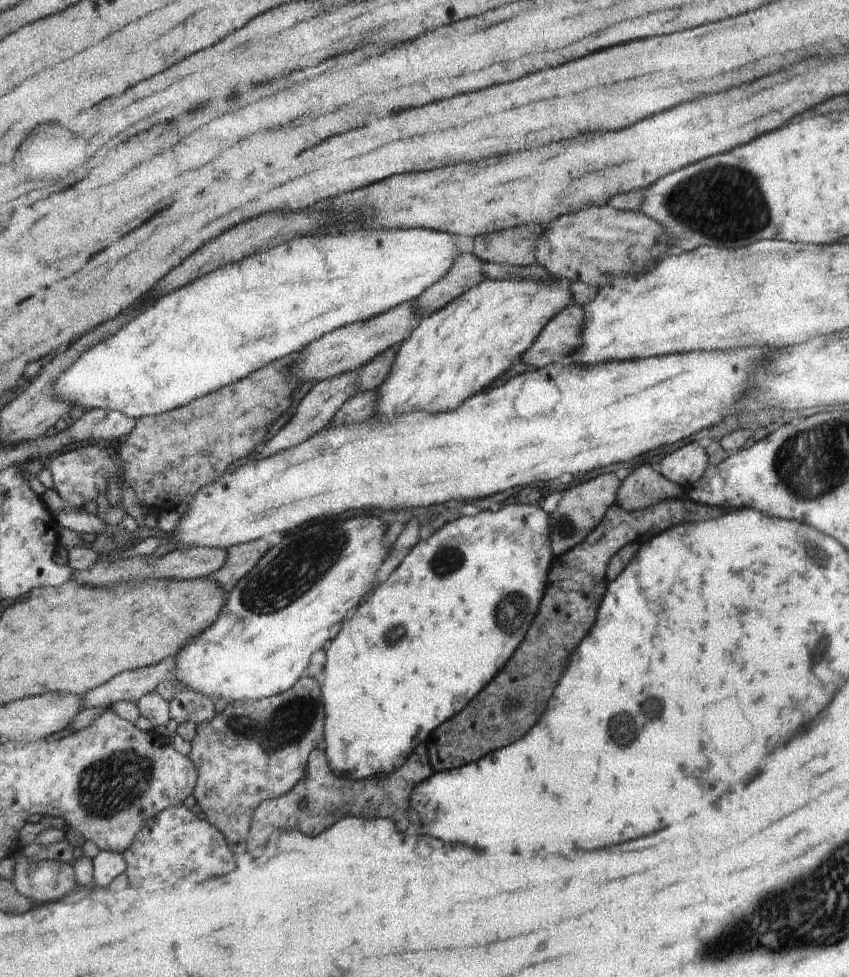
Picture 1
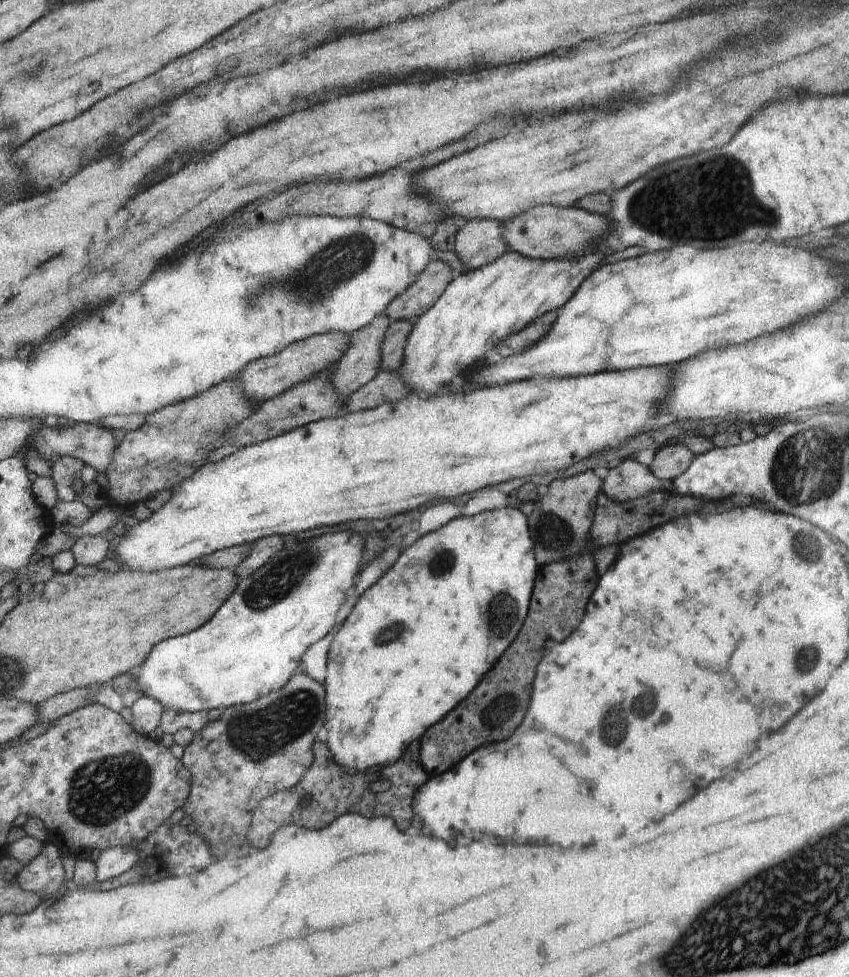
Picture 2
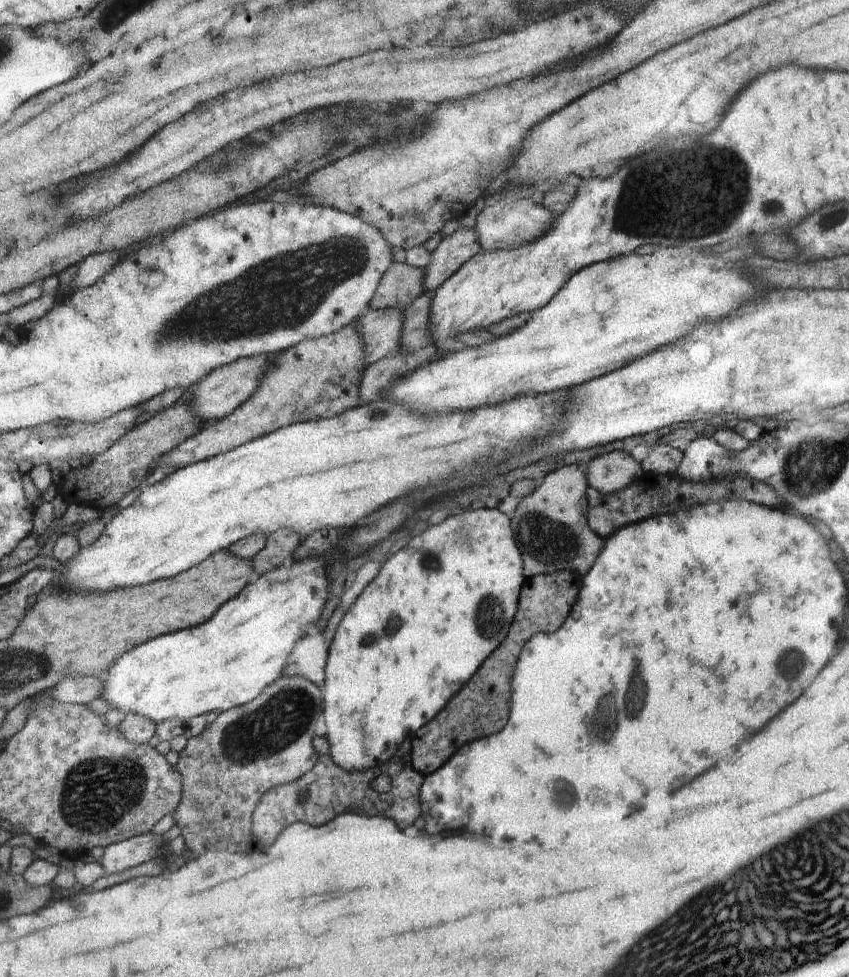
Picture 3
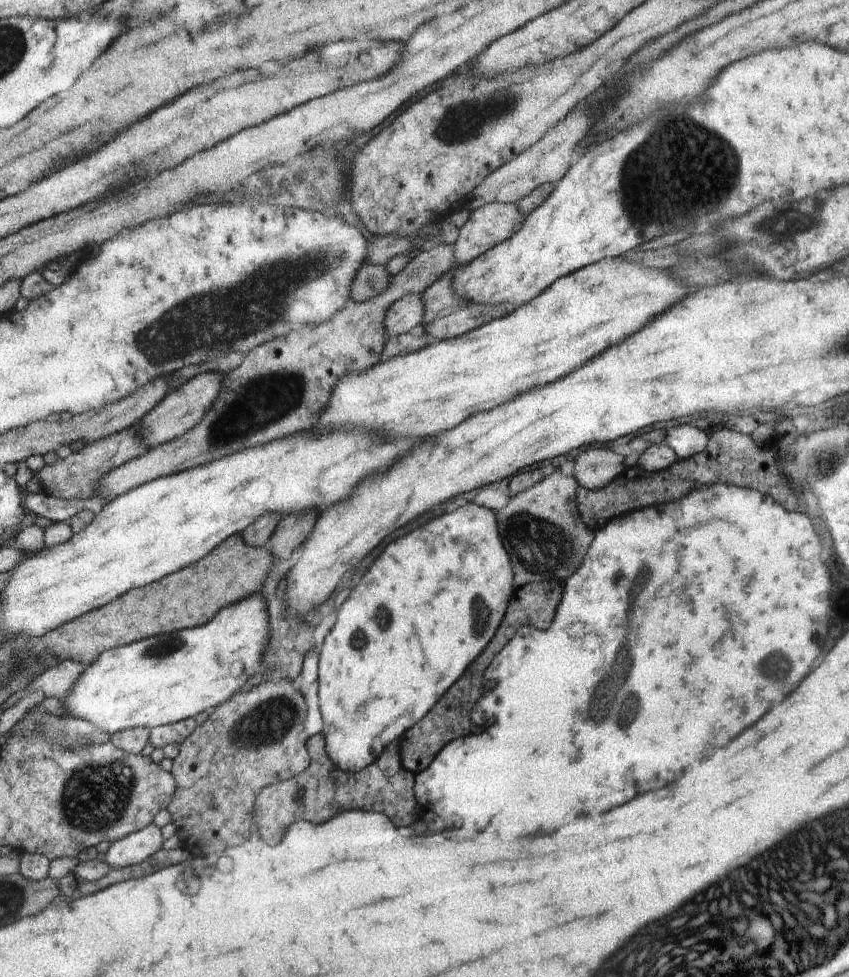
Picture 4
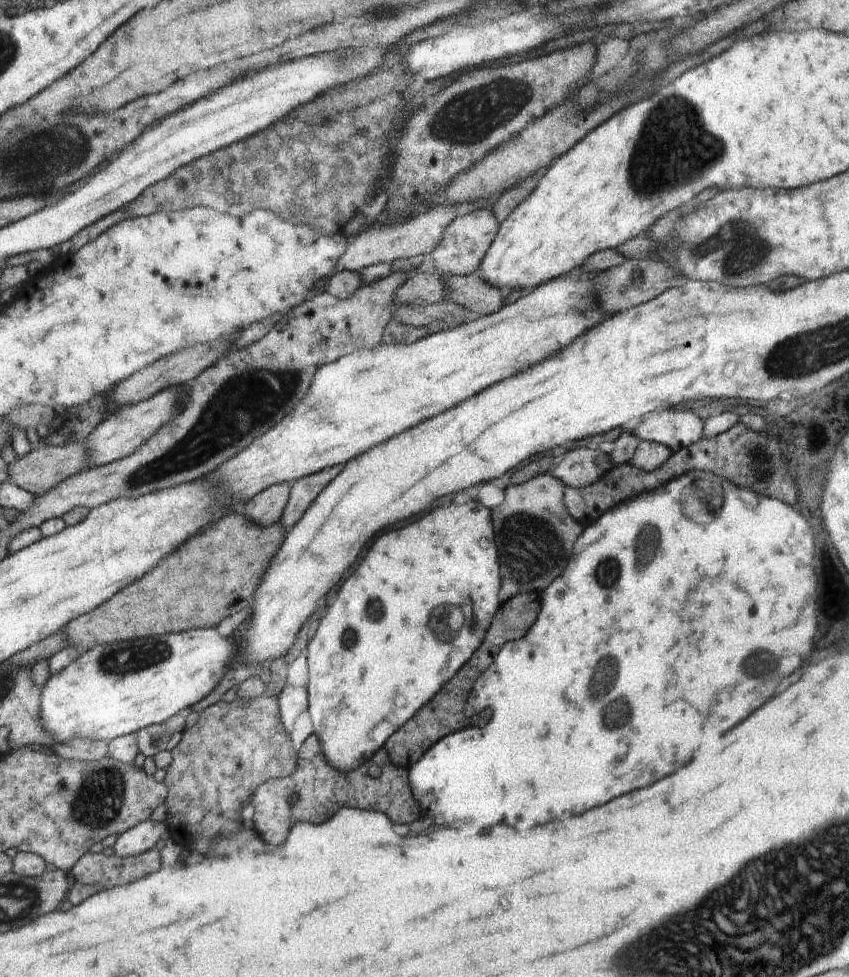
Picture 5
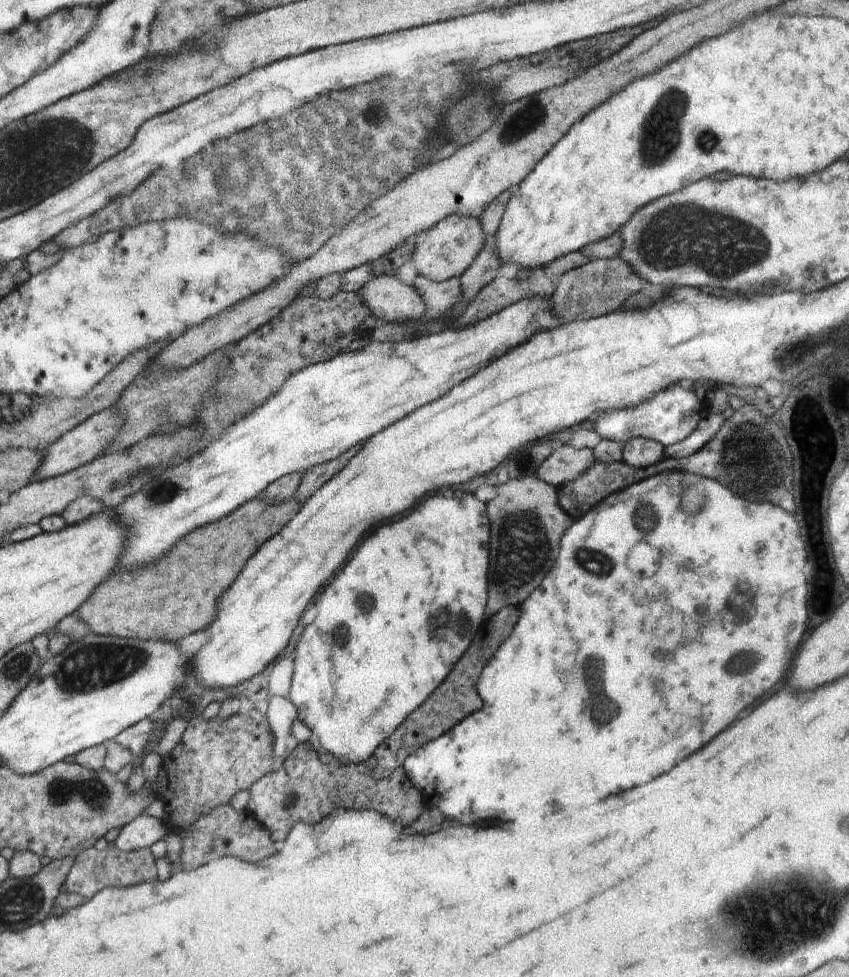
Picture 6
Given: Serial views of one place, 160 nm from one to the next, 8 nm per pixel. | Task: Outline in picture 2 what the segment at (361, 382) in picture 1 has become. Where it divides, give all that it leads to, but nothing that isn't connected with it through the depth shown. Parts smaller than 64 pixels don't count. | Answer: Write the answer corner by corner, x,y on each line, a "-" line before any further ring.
404,319
391,321
381,346
380,371
400,371
404,364
405,346
414,322

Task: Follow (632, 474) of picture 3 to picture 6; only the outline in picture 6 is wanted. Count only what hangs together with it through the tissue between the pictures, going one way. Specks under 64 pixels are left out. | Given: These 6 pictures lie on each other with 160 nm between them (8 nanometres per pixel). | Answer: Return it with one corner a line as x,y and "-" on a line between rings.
563,445
543,460
534,476
560,487
584,474
594,461
592,449
585,447
579,450
571,445

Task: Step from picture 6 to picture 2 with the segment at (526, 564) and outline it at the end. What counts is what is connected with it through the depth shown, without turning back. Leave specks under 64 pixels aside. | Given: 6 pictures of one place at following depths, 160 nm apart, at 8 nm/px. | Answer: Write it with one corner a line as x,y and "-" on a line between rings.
588,470
582,474
577,474
565,479
552,481
548,493
541,500
538,499
534,506
534,512
530,514
530,530
534,530
534,542
538,542
538,566
543,567
553,562
564,562
574,557
581,556
582,553
590,553
595,560
597,575
601,577
616,562
617,556
621,552
619,545
608,545
596,549
593,542
590,542
590,530
593,526
593,518
597,507
598,493
602,493
601,486
604,482
593,470

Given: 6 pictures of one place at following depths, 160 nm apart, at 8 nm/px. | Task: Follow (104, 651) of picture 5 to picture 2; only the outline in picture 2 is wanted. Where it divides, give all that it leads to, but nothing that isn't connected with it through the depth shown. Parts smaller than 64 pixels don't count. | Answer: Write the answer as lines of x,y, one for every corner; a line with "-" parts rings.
340,530
340,532
334,532
334,534
322,534
322,536
314,536
310,540
302,540
302,542
287,541
284,548
270,561
262,565
256,573
240,580
235,592
217,610
216,616
212,620
185,635
178,635
176,638
166,640
166,642
160,642
152,650
152,654
149,654
148,658
146,658
144,664
138,670
132,672
137,676
137,685
141,685
144,695
159,700
162,706
172,707
182,712
209,711
212,708
225,709
234,705
244,705
264,697
265,694
284,688
292,680
295,673
299,671
301,658
304,656
305,650
308,650
310,645
321,640
333,630
332,626
334,626
334,618
338,614
338,608
345,604
344,594
350,590
350,586
354,584
354,578
356,578
356,574
360,570
362,546
364,546
364,540
360,544
360,536
356,532
350,532
350,530

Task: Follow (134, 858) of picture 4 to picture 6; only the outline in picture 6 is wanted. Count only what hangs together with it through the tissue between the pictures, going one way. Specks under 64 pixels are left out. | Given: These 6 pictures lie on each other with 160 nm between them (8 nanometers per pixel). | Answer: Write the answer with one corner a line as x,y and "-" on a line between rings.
140,815
121,828
115,845
124,853
149,849
158,840
166,838
170,832
162,819

